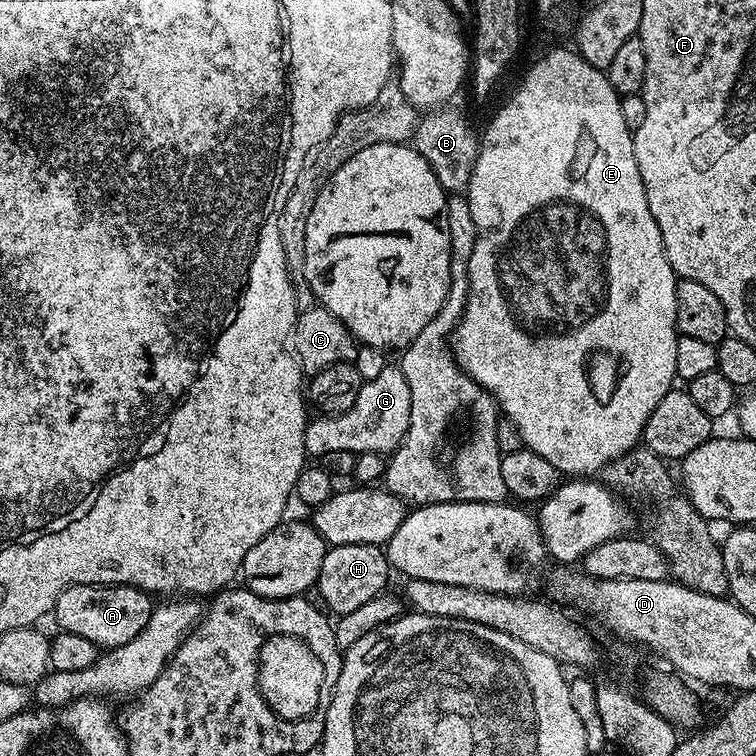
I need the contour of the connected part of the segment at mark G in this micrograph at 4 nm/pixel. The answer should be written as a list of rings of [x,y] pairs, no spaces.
[[[386,367],[378,378],[361,383],[358,398],[354,398],[350,410],[337,416],[320,414],[315,418],[309,419],[304,427],[304,451],[309,457],[322,458],[330,454],[330,450],[350,450],[357,454],[369,452],[387,457],[404,441],[410,426],[410,386],[406,386],[400,367]]]

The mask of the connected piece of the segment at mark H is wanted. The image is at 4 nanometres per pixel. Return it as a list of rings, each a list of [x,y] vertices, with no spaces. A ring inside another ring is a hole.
[[[333,544],[322,558],[322,570],[316,579],[315,591],[320,592],[324,599],[323,607],[329,613],[336,612],[337,617],[345,616],[389,587],[388,572],[388,553],[381,545]]]

